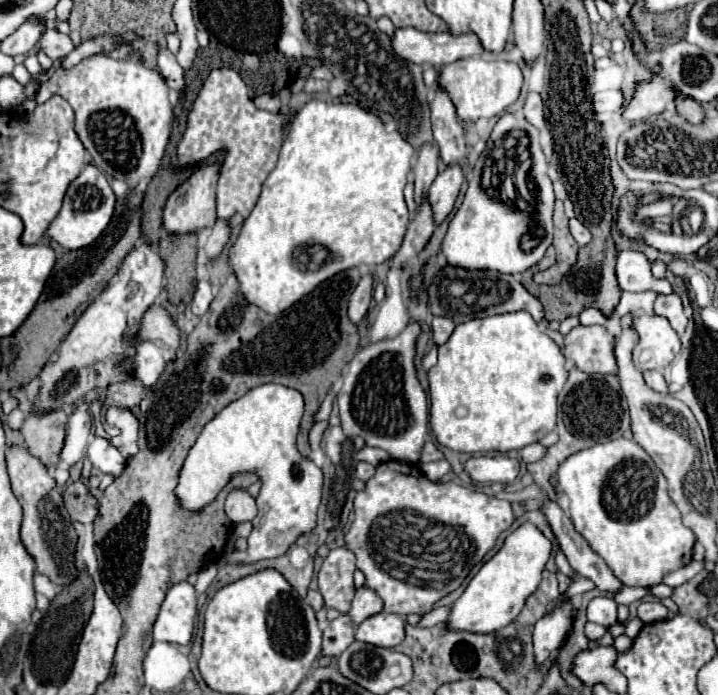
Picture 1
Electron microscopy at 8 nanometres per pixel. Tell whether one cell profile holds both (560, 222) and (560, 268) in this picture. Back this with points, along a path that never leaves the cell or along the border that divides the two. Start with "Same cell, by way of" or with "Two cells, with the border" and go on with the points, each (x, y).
Same cell, by way of (564, 245)

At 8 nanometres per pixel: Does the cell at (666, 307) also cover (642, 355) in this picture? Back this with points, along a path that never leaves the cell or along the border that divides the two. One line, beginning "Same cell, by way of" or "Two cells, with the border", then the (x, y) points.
Two cells, with the border (653, 313), (655, 315), (660, 315), (661, 317), (666, 317), (669, 320), (671, 327), (678, 333), (678, 336), (682, 337)

